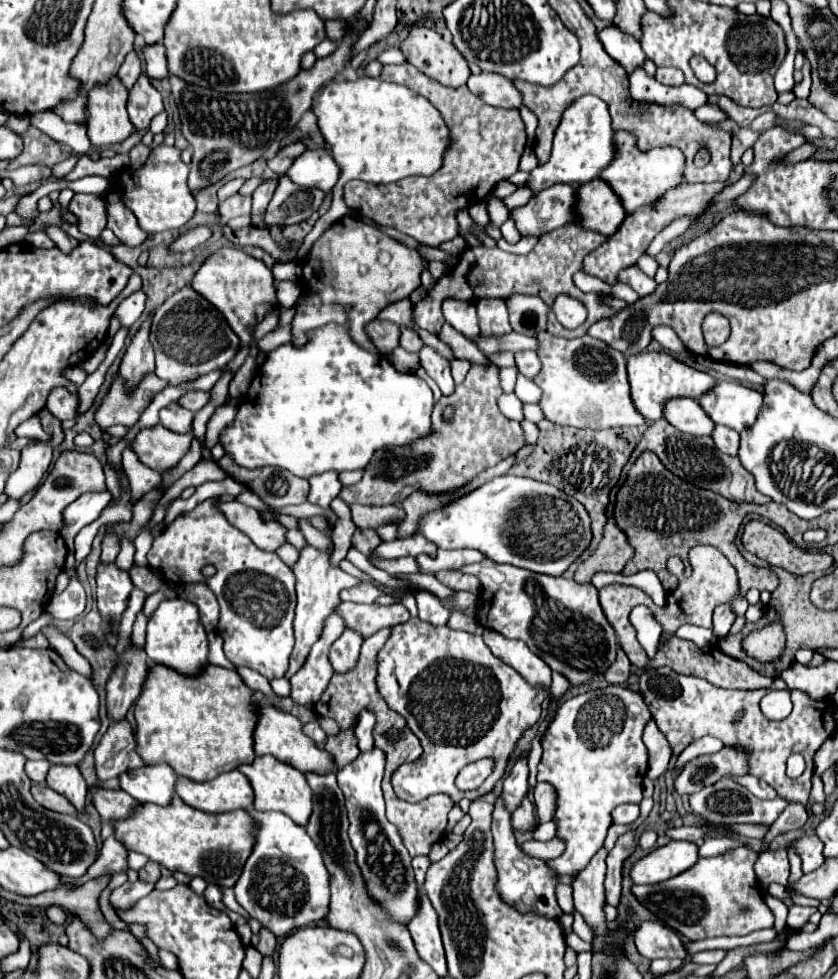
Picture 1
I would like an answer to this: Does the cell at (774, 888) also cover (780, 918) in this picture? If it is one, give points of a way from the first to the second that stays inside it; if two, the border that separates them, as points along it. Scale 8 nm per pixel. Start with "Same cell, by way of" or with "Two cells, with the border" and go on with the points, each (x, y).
Two cells, with the border (766, 894), (778, 898), (789, 907)

